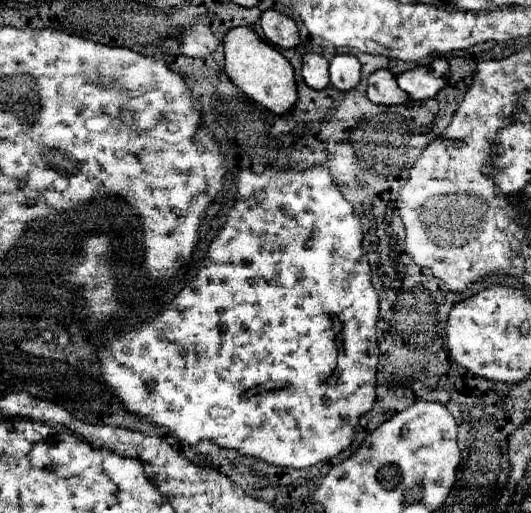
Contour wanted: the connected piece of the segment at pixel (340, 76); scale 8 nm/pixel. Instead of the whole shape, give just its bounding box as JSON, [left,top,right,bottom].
[329,55,361,91]

